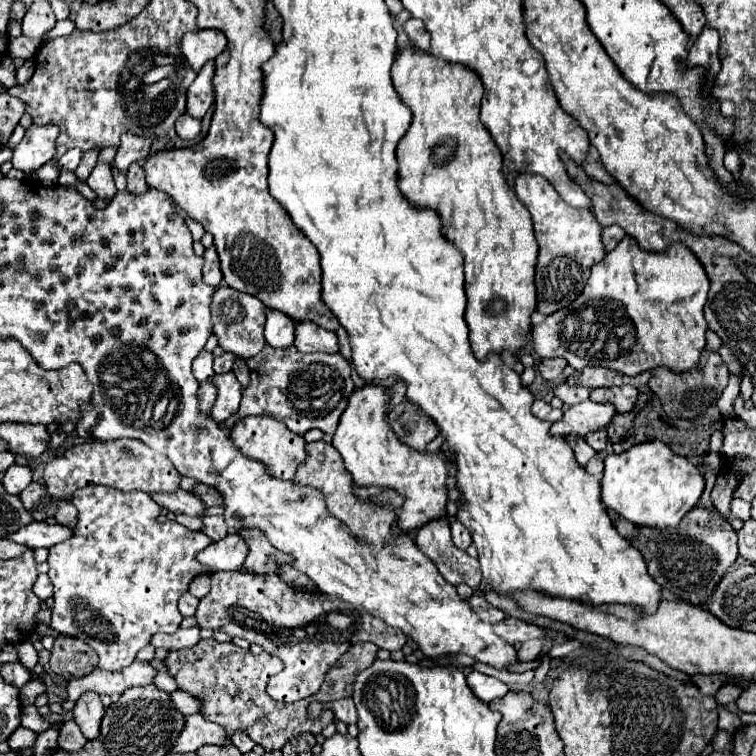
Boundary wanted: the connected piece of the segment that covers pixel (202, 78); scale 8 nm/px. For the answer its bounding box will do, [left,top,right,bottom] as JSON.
[187,61,215,119]

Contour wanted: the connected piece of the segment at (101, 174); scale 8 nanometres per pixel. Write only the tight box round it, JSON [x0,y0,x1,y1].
[87,163,117,203]

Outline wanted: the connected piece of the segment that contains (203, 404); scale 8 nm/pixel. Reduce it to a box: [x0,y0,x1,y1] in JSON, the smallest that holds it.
[197,383,217,415]

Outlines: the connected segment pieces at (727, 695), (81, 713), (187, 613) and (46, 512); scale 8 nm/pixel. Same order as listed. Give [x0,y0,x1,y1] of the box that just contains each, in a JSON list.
[[717,683,743,705],[73,691,105,739],[179,593,199,617],[19,481,55,521]]

